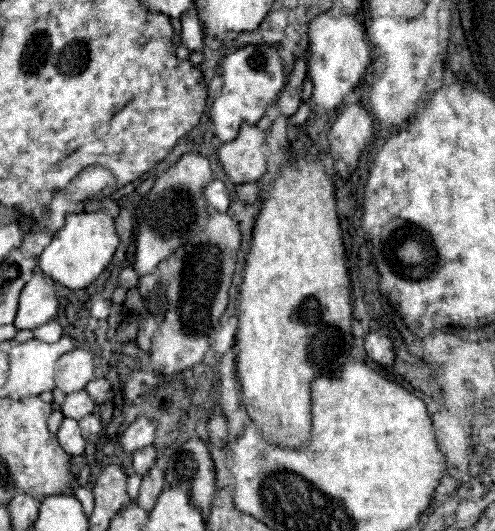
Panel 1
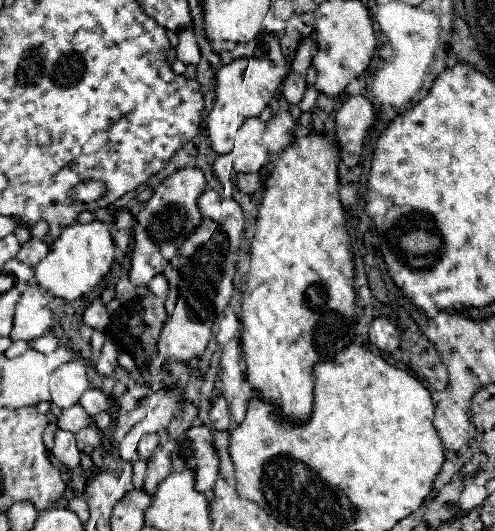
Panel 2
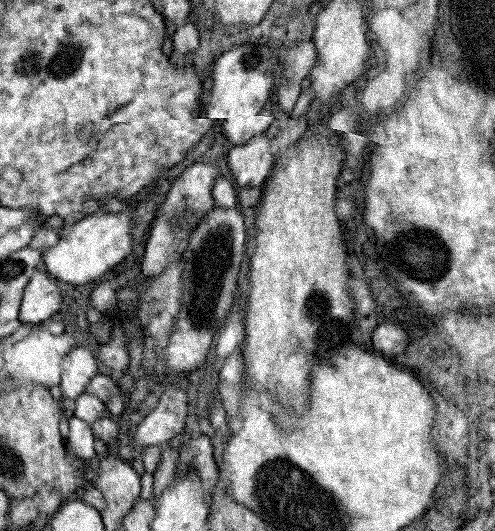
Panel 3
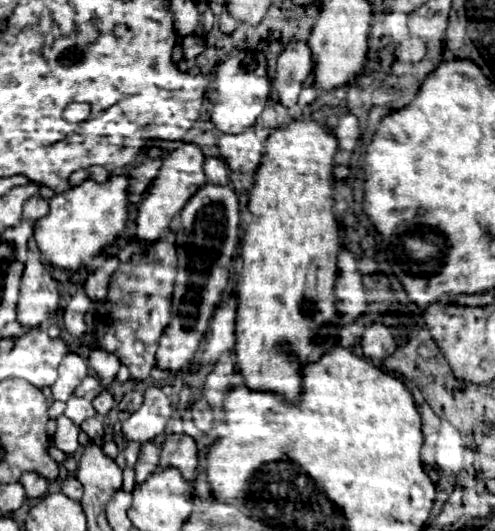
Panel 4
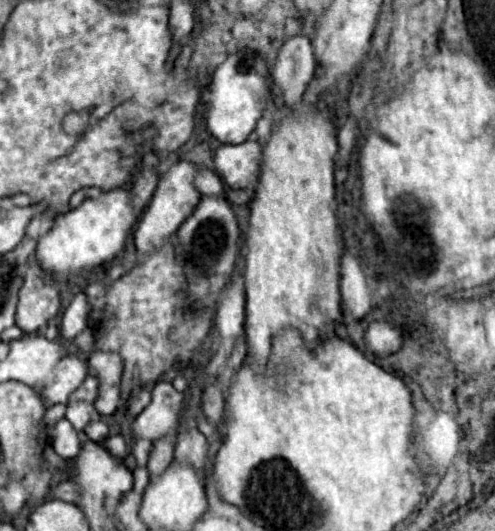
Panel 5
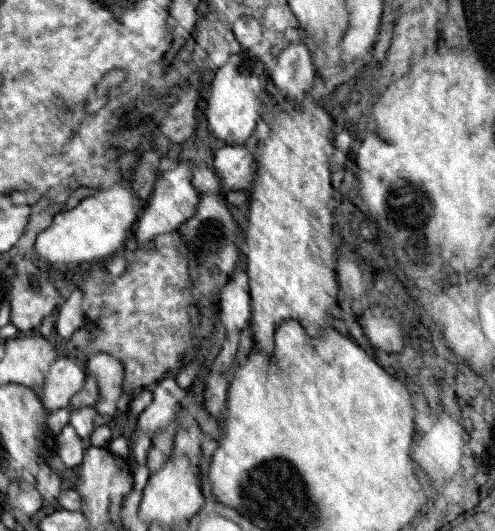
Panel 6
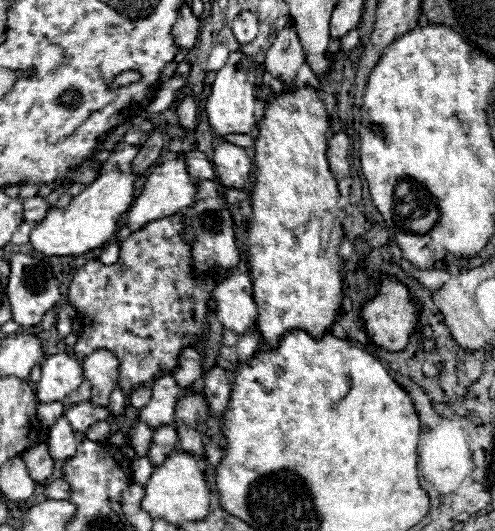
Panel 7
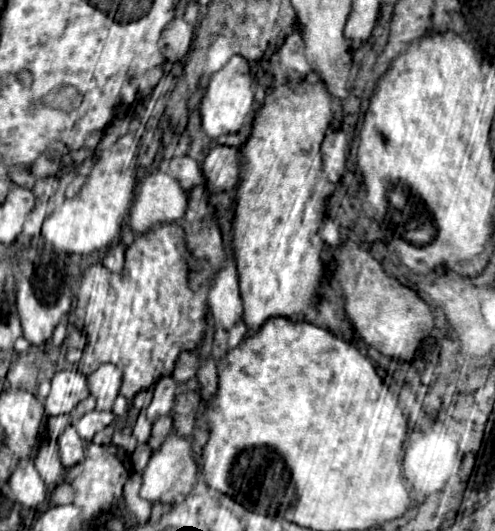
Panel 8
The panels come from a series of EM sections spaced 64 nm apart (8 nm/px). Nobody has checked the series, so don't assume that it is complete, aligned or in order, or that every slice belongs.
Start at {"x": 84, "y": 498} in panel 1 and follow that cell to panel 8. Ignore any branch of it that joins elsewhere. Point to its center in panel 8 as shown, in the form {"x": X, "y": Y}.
{"x": 63, "y": 494}

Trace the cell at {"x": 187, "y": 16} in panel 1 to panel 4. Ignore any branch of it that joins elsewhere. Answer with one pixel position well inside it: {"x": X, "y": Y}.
{"x": 192, "y": 44}

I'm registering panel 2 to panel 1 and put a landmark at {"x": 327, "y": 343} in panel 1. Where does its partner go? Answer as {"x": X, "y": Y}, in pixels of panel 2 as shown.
{"x": 331, "y": 331}

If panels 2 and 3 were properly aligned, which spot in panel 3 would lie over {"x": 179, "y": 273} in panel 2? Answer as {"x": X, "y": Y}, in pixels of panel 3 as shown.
{"x": 192, "y": 264}

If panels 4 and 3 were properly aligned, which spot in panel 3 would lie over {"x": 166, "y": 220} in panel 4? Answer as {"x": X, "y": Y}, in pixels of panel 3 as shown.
{"x": 174, "y": 245}

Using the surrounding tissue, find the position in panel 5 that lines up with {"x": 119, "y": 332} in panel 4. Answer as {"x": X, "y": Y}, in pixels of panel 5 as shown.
{"x": 122, "y": 330}

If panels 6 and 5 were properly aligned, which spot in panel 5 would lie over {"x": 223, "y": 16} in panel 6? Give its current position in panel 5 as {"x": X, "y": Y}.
{"x": 219, "y": 18}

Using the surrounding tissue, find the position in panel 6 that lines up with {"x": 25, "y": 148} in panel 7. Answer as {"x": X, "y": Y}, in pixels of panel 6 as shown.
{"x": 25, "y": 150}

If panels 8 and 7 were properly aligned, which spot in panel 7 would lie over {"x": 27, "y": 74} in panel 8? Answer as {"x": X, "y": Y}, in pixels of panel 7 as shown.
{"x": 34, "y": 70}

